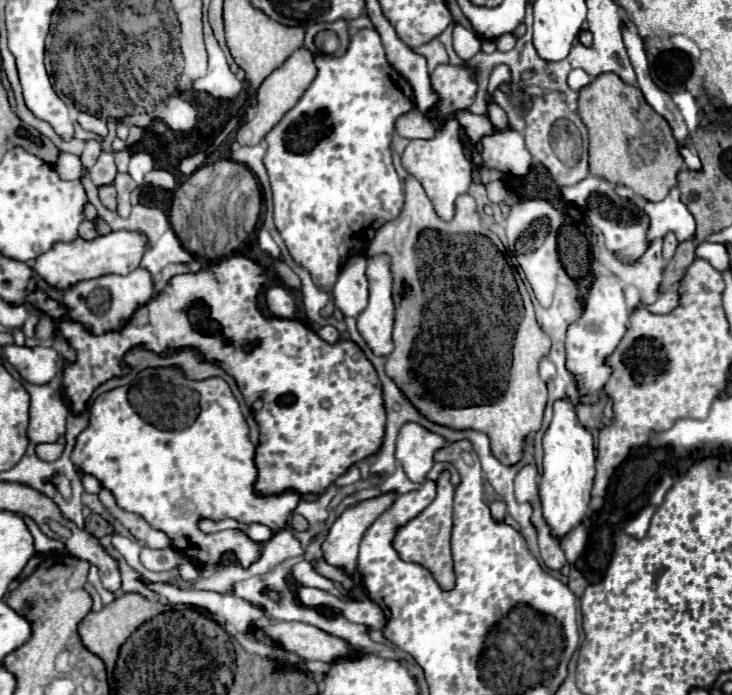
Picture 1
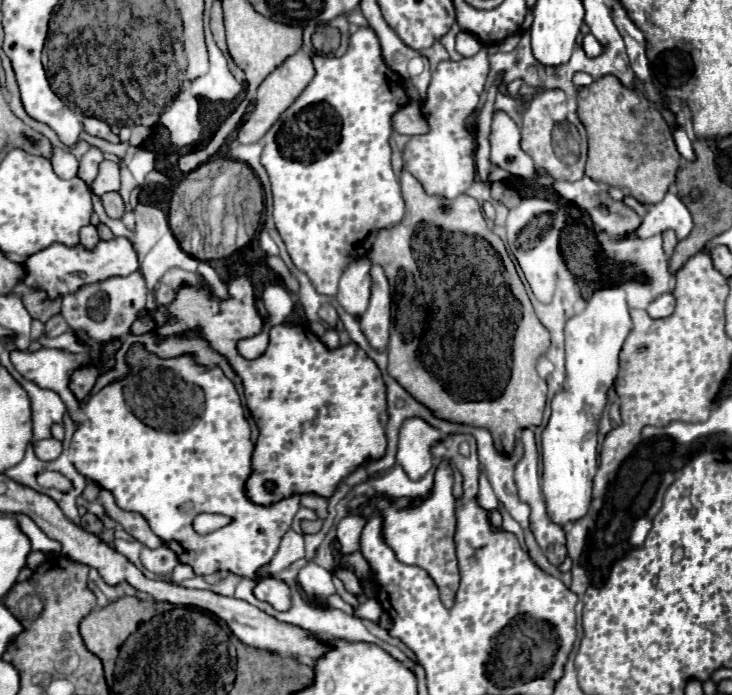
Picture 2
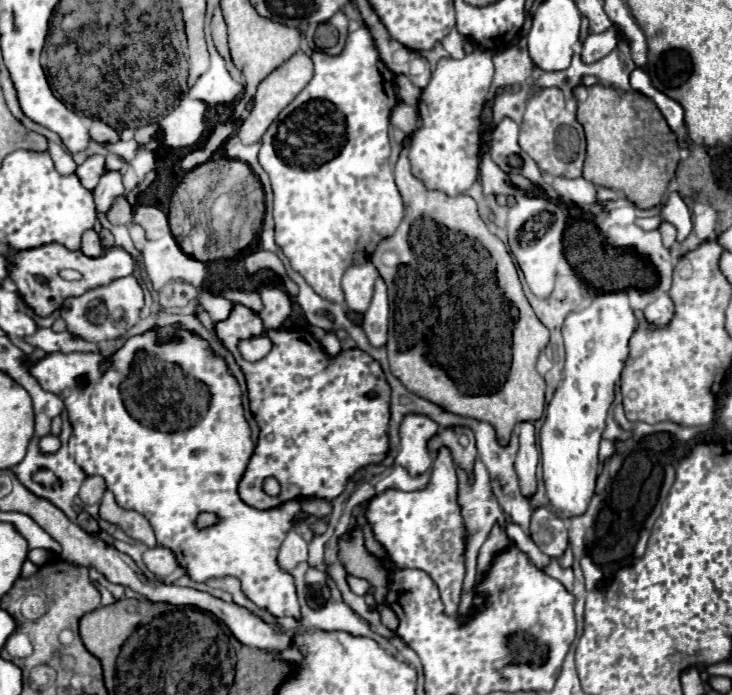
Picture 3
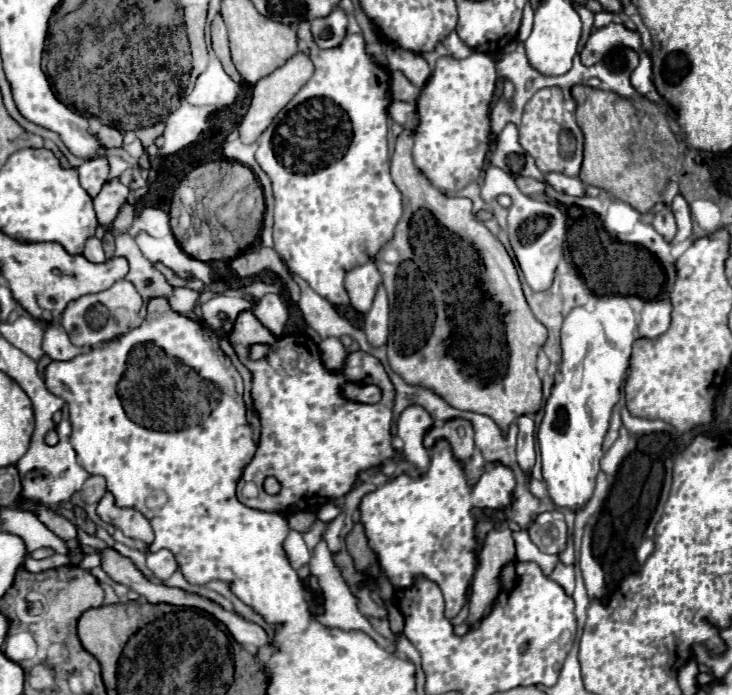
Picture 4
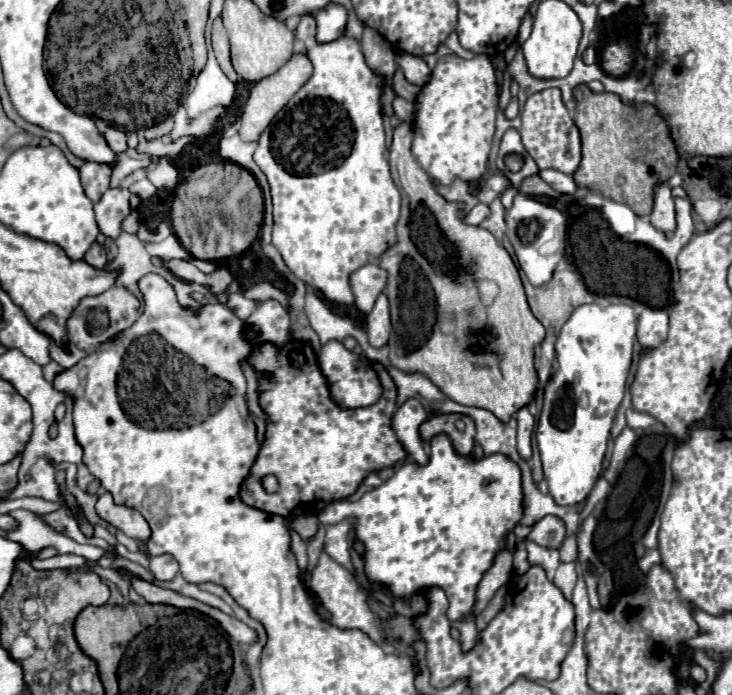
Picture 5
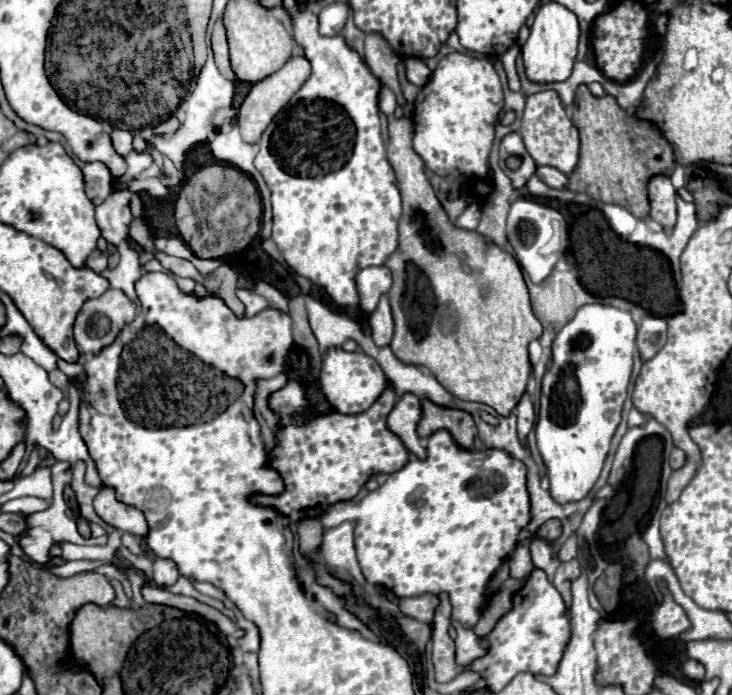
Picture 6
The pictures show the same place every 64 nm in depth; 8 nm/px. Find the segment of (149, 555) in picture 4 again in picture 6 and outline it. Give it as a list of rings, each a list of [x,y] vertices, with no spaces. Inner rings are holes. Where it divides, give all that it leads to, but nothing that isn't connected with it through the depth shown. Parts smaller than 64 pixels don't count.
[[[154,558],[154,582],[156,584],[174,584],[178,580],[178,568],[172,560]]]

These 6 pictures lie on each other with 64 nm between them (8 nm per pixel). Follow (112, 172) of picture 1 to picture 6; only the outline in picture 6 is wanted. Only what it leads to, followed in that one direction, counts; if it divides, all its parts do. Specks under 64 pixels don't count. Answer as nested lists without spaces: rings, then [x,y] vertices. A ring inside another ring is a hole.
[[[114,190],[100,206],[96,206],[98,228],[110,244],[120,244],[128,236],[128,224],[132,220],[128,202],[128,190]]]

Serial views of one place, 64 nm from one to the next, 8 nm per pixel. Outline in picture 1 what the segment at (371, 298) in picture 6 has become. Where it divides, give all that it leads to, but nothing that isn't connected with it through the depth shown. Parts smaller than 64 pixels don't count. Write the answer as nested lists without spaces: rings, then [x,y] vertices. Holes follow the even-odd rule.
[[[354,256],[350,258],[336,284],[334,284],[334,304],[340,308],[344,316],[356,318],[368,304],[368,280],[364,276],[366,268],[366,258],[364,256]]]

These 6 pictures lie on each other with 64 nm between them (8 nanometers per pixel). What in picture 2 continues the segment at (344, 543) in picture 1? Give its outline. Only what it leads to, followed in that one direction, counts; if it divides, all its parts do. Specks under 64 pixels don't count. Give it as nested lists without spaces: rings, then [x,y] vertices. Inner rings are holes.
[[[348,514],[336,524],[336,540],[340,542],[340,554],[348,556],[360,548],[360,532],[366,524],[362,514]]]

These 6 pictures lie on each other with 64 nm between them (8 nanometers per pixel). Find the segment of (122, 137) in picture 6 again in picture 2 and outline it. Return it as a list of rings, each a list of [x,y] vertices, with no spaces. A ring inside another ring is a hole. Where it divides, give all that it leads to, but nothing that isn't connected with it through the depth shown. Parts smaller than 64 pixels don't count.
[[[84,116],[82,118],[82,126],[88,134],[94,134],[94,136],[100,136],[108,142],[118,142],[118,136],[112,134],[110,126],[104,122],[104,120],[98,120],[98,118],[92,118],[92,116]]]

